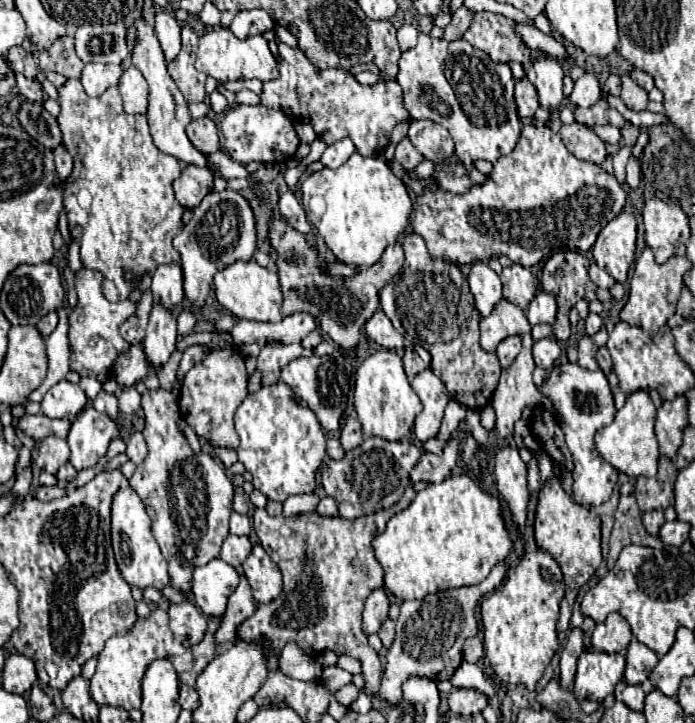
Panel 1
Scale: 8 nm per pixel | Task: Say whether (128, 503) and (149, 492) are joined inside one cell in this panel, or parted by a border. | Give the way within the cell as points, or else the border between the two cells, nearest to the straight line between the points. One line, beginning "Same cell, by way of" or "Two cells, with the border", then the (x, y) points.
Two cells, with the border (128, 480), (131, 487), (135, 489), (141, 501), (145, 504), (145, 509), (151, 514), (153, 535), (159, 544), (165, 561), (168, 563), (169, 572)

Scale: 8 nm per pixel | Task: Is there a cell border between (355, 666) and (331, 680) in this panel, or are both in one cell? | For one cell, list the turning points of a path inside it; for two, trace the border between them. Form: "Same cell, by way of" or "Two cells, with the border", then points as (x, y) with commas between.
Two cells, with the border (336, 666), (339, 666), (341, 669), (344, 669), (345, 671), (348, 671), (352, 676)

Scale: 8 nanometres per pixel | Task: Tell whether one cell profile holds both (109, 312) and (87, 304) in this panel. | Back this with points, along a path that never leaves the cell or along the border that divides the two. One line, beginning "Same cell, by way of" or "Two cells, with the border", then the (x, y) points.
Same cell, by way of (97, 314)

